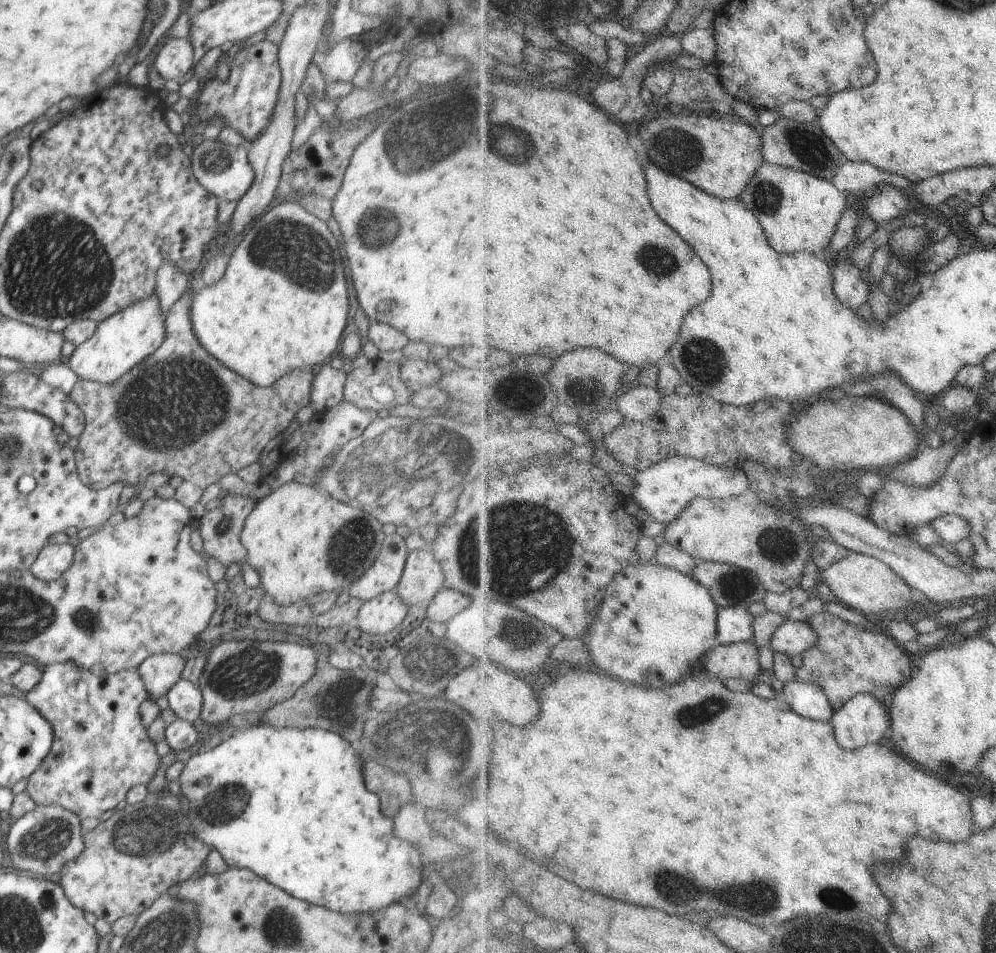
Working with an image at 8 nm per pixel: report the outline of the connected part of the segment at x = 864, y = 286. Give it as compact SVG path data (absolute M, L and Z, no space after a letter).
M852 258L836 261L833 264L837 294L846 307L859 309L869 303L872 295L872 284L864 280L864 270L854 264Z

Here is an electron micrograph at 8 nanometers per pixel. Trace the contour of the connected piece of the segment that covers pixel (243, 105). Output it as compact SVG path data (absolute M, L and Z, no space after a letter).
M262 40L251 45L246 50L236 54L230 59L230 76L227 82L218 78L202 81L194 98L195 123L203 127L215 114L222 114L226 127L231 126L242 132L246 139L244 146L247 148L252 141L268 127L275 110L279 89L281 86L281 69L279 64L279 48L268 40Z

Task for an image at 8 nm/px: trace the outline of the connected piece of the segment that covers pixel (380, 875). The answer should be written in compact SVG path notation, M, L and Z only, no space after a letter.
M246 725L232 737L224 740L220 746L212 750L206 748L184 762L184 770L176 781L180 783L183 793L182 807L189 815L188 820L195 838L210 848L216 848L228 867L252 870L269 884L282 888L288 894L302 898L309 904L320 904L338 913L374 913L393 903L400 903L399 900L404 896L408 896L405 897L408 902L415 899L418 886L422 883L420 873L423 868L421 862L423 858L420 858L418 850L412 843L398 840L392 834L392 820L382 816L378 798L364 788L363 757L362 751L355 743L346 741L338 734L322 730L322 728L306 728L305 730L280 728L278 730L270 726Z

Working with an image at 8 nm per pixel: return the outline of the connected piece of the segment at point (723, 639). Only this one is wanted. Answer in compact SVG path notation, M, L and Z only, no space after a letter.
M745 607L720 608L716 649L723 645L754 640L754 616Z

